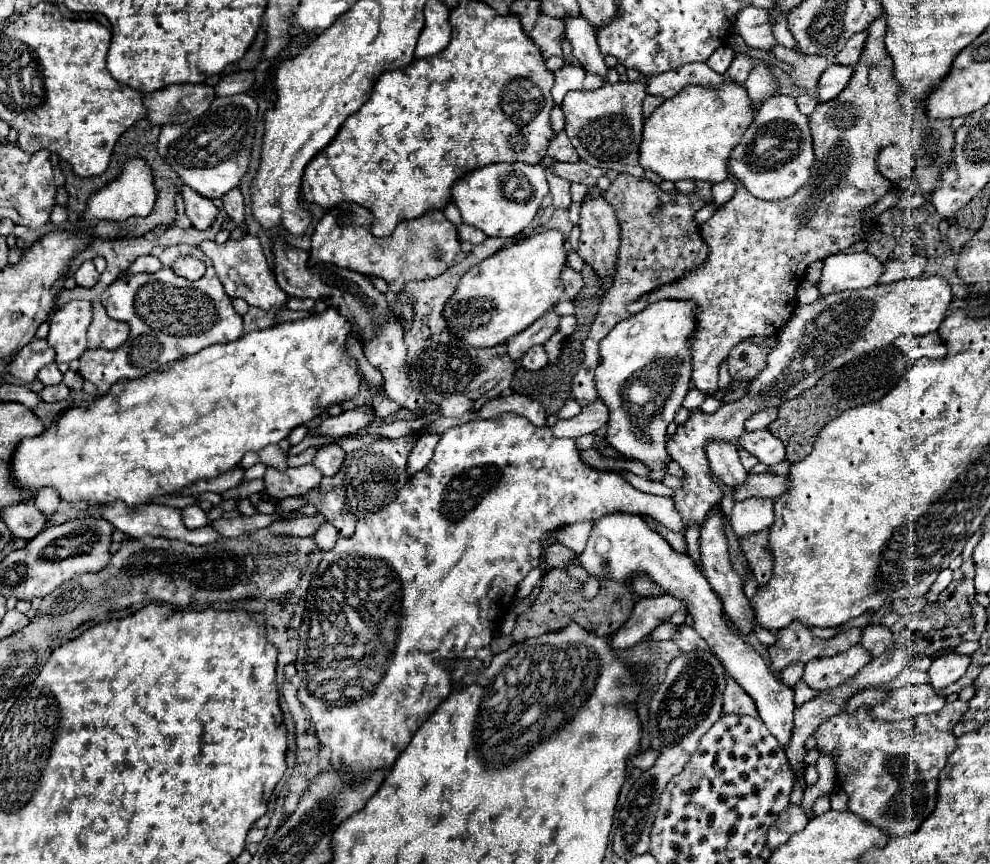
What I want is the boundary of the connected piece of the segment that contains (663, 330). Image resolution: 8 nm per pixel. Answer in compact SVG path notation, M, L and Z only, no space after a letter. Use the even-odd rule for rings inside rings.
M675 300L651 304L643 312L617 324L601 340L601 360L595 370L595 384L601 402L609 410L605 440L621 456L645 464L649 468L649 480L653 482L661 482L667 476L667 464L671 462L667 452L667 426L673 422L691 384L691 344L687 344L687 340L695 330L693 308L693 302ZM633 382L649 386L657 394L655 402L643 406L643 426L635 426L637 414L633 402L627 398L627 390Z

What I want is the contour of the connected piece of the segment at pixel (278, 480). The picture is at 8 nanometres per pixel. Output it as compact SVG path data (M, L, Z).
M299 466L299 468L287 468L287 472L279 472L275 468L267 468L263 482L265 482L265 492L271 498L283 500L287 496L303 496L307 494L317 482L321 482L323 474L313 466Z

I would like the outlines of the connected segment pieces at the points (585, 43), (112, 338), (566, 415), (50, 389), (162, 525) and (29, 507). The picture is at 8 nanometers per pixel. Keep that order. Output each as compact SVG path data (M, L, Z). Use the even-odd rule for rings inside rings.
M585 16L577 18L565 18L565 32L567 38L573 44L573 56L581 60L583 68L589 74L597 74L603 80L607 80L609 66L601 58L601 50L597 50L597 38L593 32L593 24Z
M101 302L93 304L93 320L87 328L87 340L89 348L105 348L105 350L117 350L129 336L129 324L119 322L107 316Z
M567 400L565 402L565 406L559 410L559 418L561 420L569 420L569 418L573 418L573 416L577 416L581 412L581 406L575 402L575 400Z
M57 384L57 386L45 386L41 392L39 392L41 400L43 402L59 402L59 400L65 400L69 396L69 390L65 384Z
M113 502L109 506L95 506L101 516L105 520L109 520L117 530L125 532L131 538L141 538L141 536L161 536L161 538L169 538L169 540L183 540L189 542L193 546L203 546L203 544L211 544L219 538L217 530L211 526L203 526L197 530L187 530L181 522L181 510L173 508L173 506L161 506L161 504L145 504L145 506L125 506L125 502Z
M33 502L9 506L1 514L7 528L25 540L33 540L41 530L45 530L45 524L49 522L49 516L43 514Z

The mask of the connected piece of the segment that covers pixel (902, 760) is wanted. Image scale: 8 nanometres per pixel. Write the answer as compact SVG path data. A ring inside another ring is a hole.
M955 700L933 714L885 722L873 718L867 706L861 706L851 714L841 712L823 722L813 736L819 752L833 754L837 762L839 786L849 796L847 810L881 828L889 838L917 830L935 808L937 776L947 762L947 754L957 746L953 726L965 710L969 710L969 704Z

